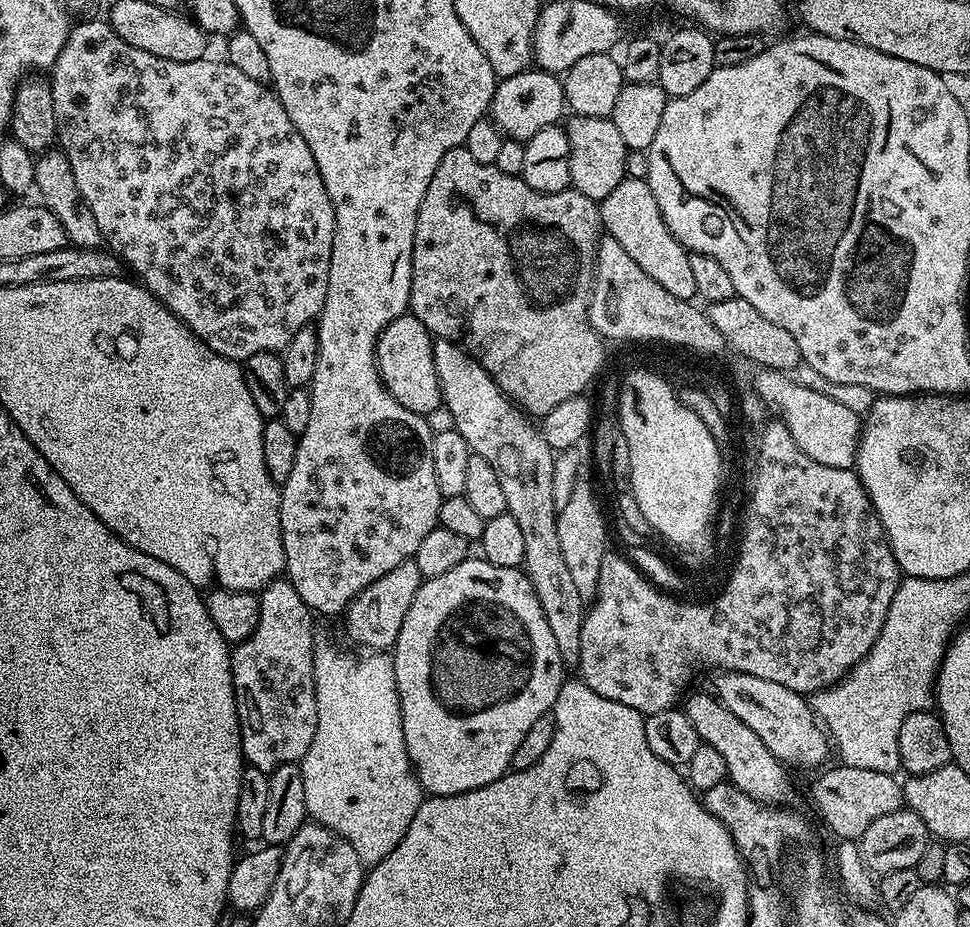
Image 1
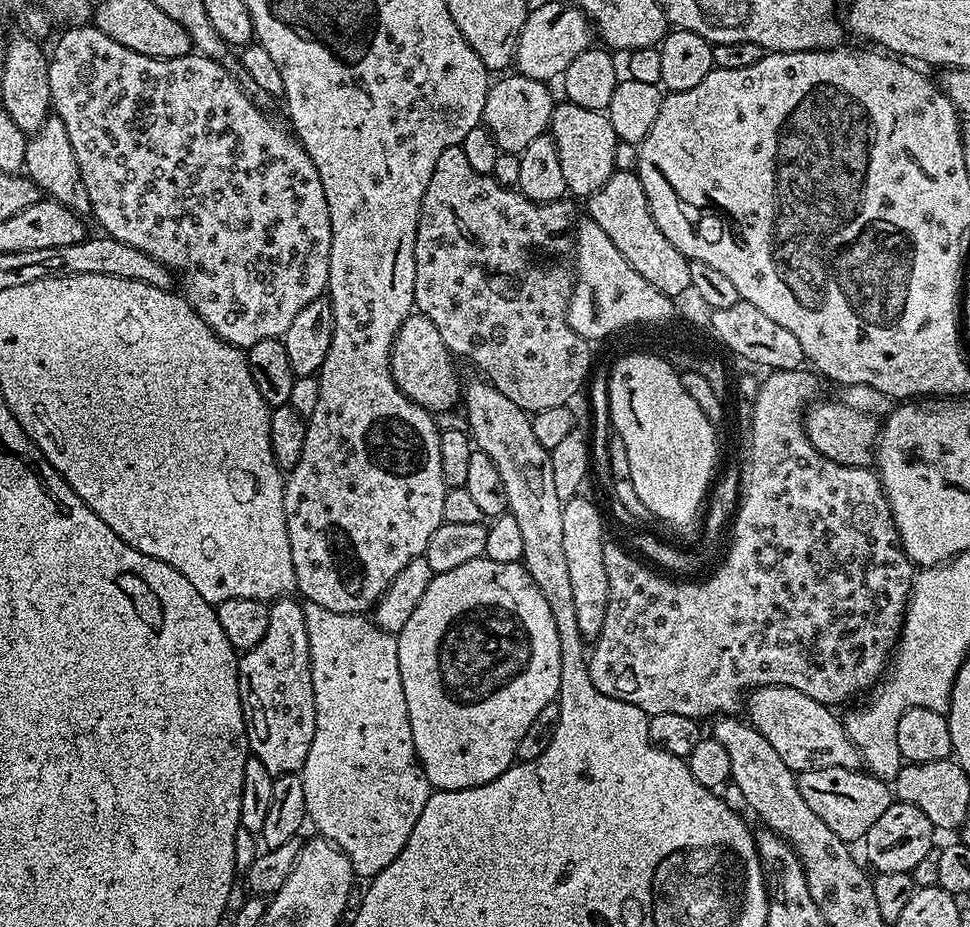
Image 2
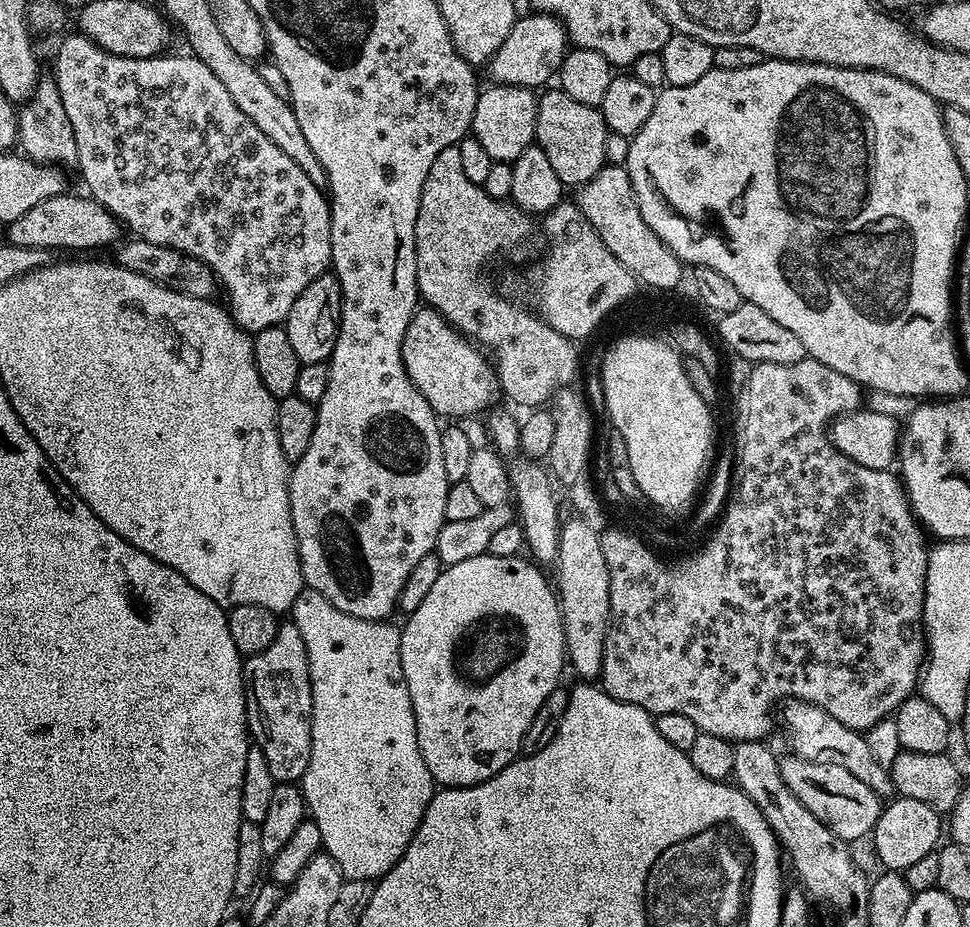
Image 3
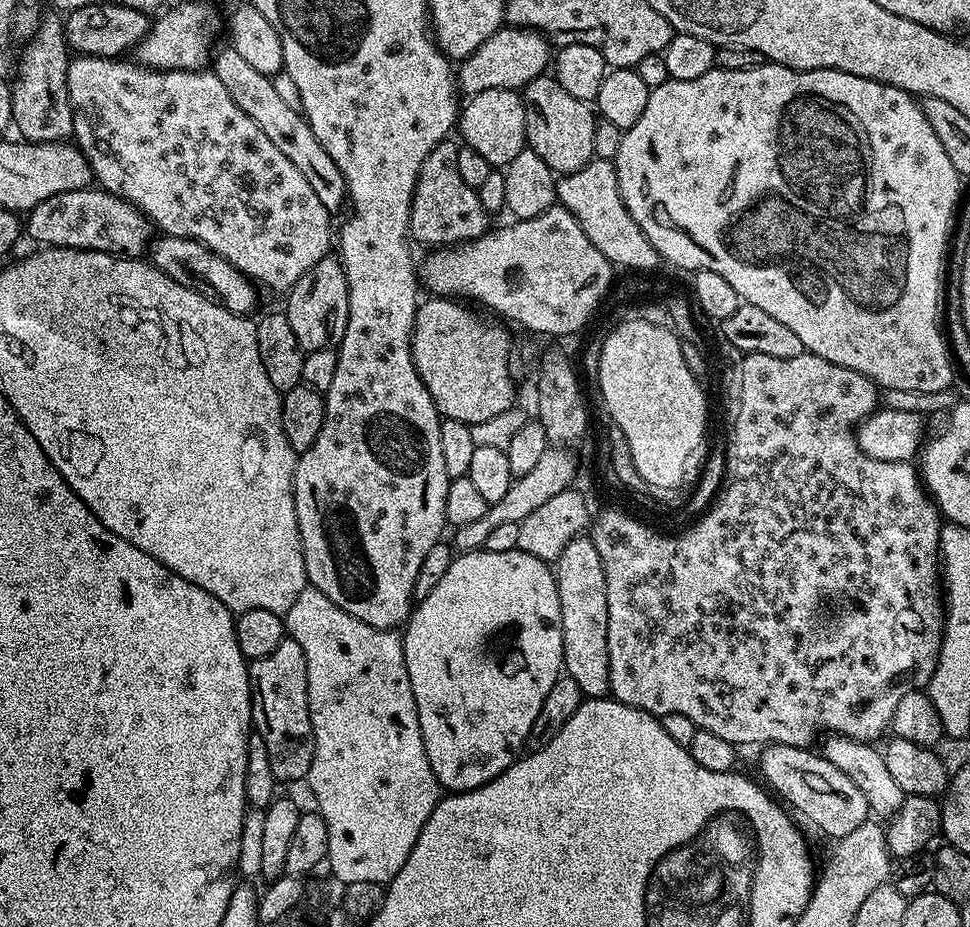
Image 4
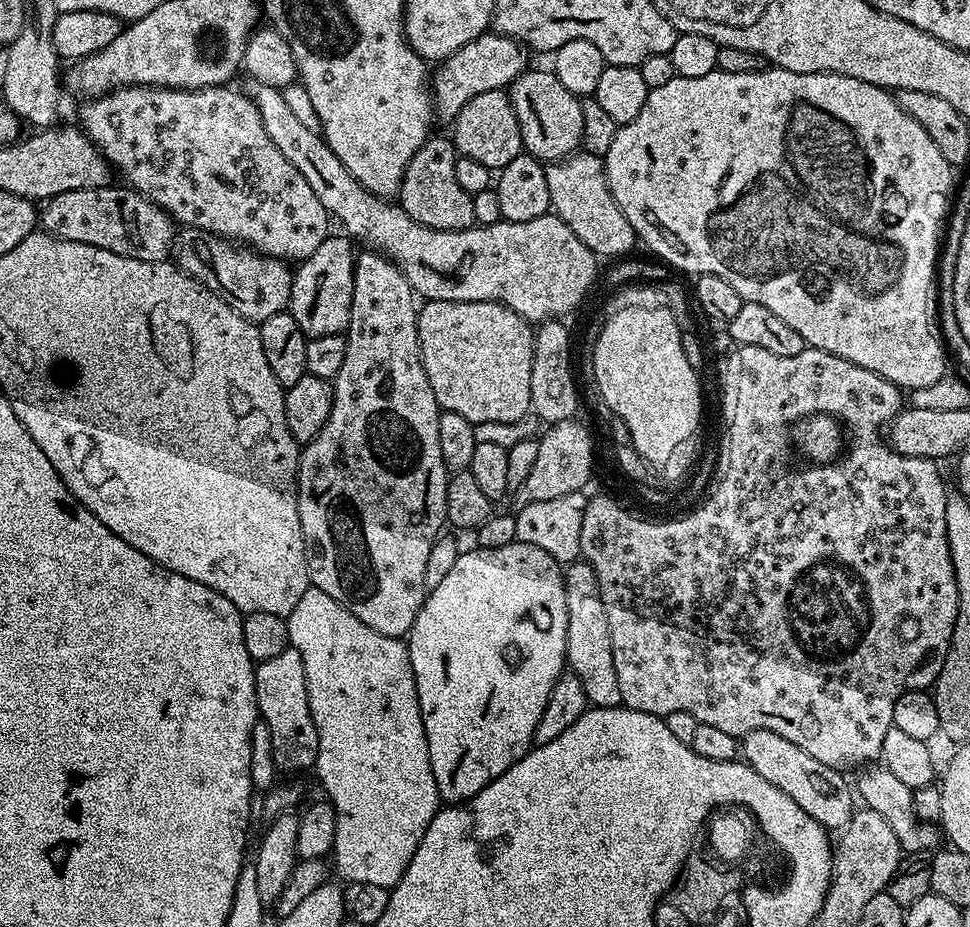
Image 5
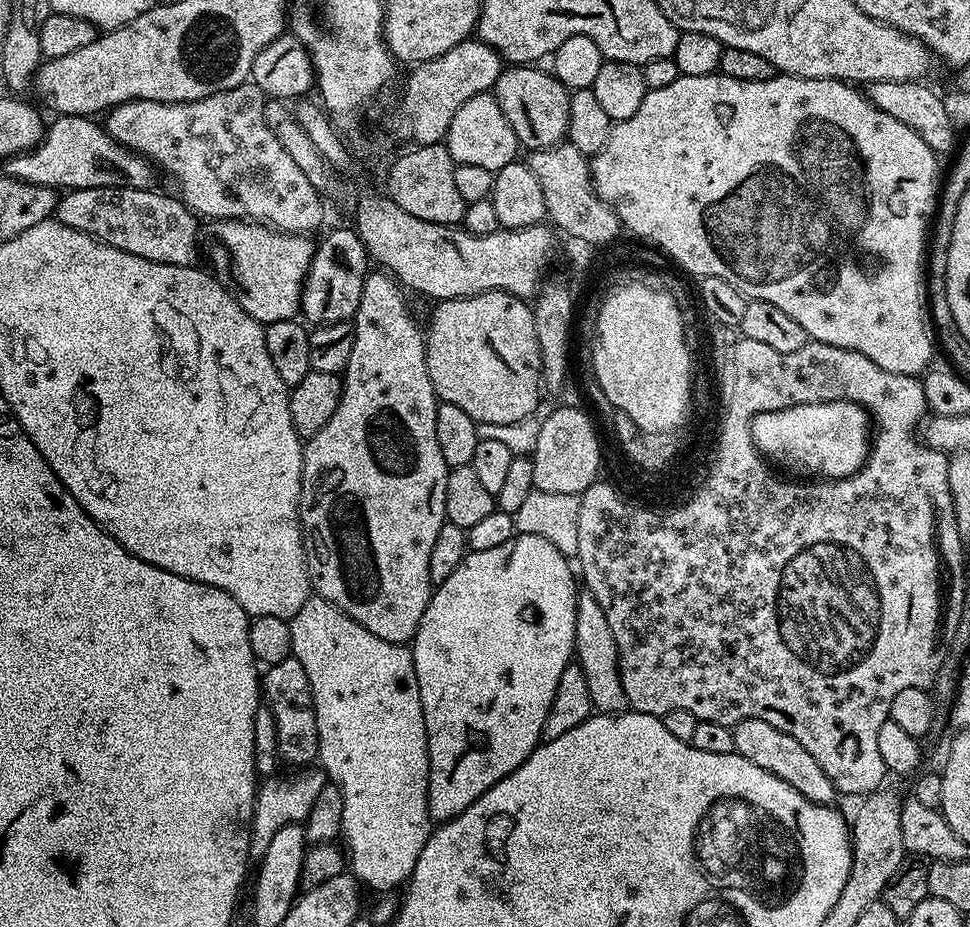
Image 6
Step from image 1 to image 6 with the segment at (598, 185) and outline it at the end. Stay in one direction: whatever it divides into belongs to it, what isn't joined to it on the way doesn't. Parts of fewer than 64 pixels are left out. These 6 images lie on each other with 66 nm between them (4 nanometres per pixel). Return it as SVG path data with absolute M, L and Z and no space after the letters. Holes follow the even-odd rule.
M508 66L496 79L494 95L502 114L506 114L506 122L514 130L525 149L553 148L555 144L565 143L570 122L570 89L564 85L551 71L540 69L540 66Z

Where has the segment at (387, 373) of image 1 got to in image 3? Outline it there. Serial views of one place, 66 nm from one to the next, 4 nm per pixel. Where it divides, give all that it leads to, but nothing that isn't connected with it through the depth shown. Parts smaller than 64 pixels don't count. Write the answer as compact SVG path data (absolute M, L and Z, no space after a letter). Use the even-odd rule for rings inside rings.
M427 306L417 307L416 313L408 317L406 334L400 341L400 363L406 366L408 380L414 382L416 391L433 413L440 416L476 416L483 408L494 403L501 395L496 369L489 357L456 328L448 324L442 314Z

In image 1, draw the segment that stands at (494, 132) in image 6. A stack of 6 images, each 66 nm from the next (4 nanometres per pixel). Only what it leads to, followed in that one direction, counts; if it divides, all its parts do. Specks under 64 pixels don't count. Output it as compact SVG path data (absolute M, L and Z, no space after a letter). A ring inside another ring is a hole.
M539 70L519 72L513 76L505 76L497 83L490 101L490 118L505 137L526 142L538 134L538 130L546 130L546 126L560 124L560 115L566 112L564 103L564 86L559 75Z

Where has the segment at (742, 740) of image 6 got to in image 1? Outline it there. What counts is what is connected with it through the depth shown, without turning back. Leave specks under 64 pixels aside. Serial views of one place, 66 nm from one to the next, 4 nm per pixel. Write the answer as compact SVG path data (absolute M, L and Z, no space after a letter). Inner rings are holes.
M829 767L821 771L812 784L812 800L824 819L824 824L844 842L855 841L882 814L894 814L904 804L901 781L887 776L884 770L862 770L861 768ZM832 768L832 769L831 769ZM824 772L824 773L823 773Z

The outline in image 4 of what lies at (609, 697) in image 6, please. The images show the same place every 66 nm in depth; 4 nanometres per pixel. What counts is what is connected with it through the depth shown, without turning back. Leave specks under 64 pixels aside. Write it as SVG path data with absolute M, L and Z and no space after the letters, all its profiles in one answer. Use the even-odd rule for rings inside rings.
M577 538L569 542L561 556L554 561L558 602L562 606L562 654L563 671L574 682L578 682L581 692L588 698L604 698L610 692L610 654L608 653L608 611L606 610L606 574L602 570L602 558L594 550L590 538Z

